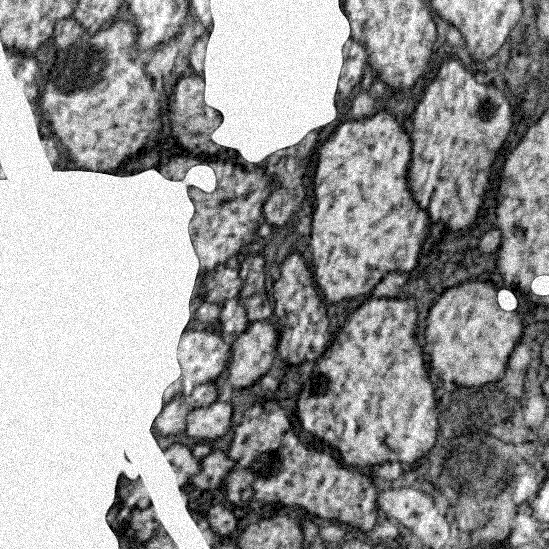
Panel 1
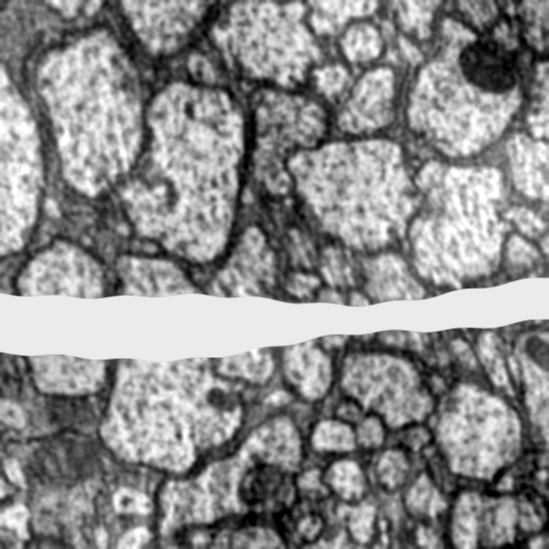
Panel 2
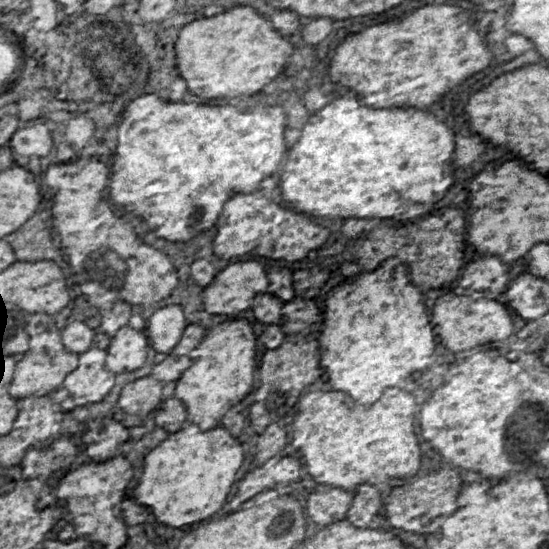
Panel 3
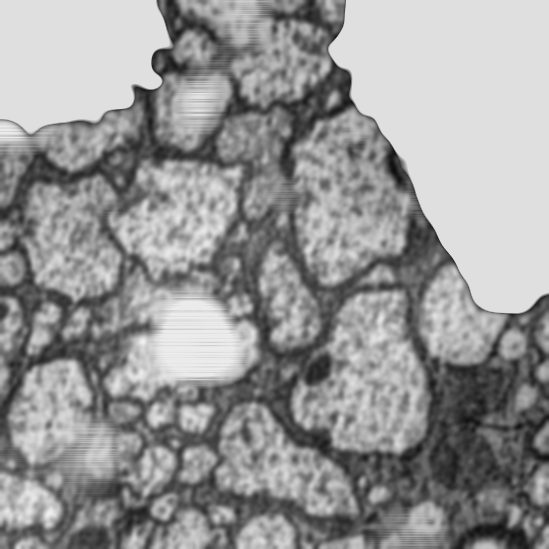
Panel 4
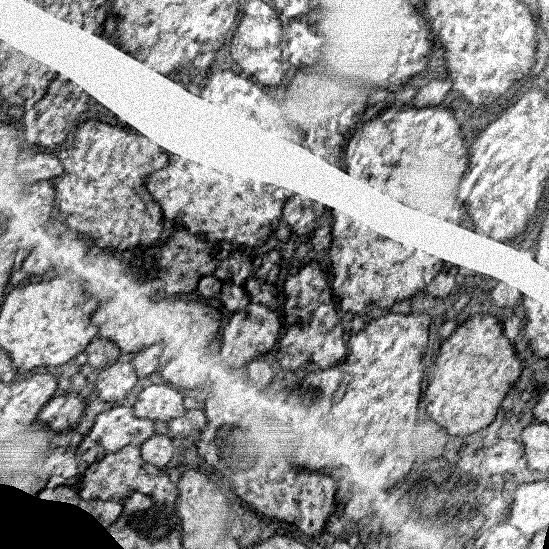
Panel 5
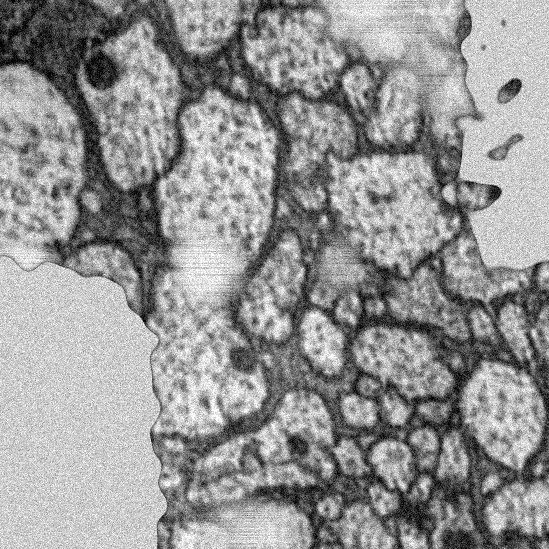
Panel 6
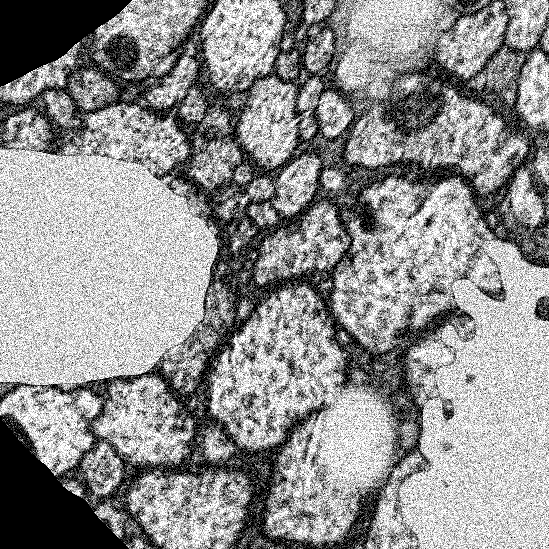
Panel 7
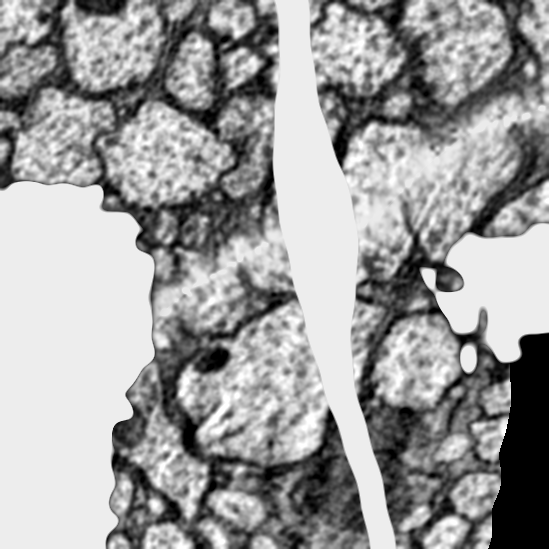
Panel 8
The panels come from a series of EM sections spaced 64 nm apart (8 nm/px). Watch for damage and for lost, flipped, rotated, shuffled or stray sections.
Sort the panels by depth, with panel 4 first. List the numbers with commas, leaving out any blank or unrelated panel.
4, 6, 1, 8, 2, 7, 3, 5

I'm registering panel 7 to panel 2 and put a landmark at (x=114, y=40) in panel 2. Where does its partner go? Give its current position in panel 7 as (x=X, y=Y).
(x=261, y=520)

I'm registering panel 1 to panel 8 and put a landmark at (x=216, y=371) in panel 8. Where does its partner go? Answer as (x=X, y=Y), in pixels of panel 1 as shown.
(x=326, y=395)

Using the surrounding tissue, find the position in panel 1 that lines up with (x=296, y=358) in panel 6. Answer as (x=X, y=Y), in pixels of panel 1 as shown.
(x=274, y=374)

